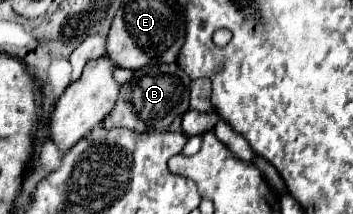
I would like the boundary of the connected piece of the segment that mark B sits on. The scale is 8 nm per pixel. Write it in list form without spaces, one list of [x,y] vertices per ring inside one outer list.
[[[162,63],[158,67],[142,67],[134,71],[134,77],[120,87],[118,103],[104,119],[106,129],[126,127],[134,131],[164,131],[176,117],[188,111],[190,77],[176,63]]]

